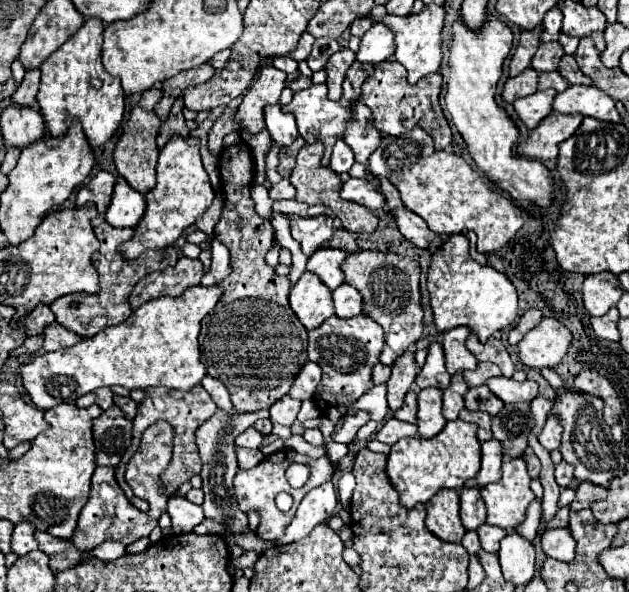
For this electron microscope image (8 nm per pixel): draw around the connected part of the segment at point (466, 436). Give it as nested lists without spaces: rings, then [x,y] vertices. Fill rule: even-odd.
[[[455,420],[447,422],[441,434],[429,440],[413,436],[395,442],[387,458],[387,474],[401,496],[401,504],[405,508],[413,508],[419,502],[429,502],[439,488],[461,488],[467,478],[473,478],[479,472],[479,460],[481,444],[477,440],[477,426]]]

